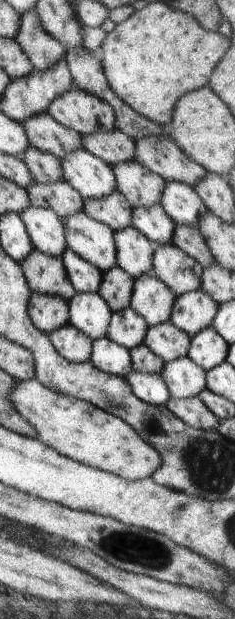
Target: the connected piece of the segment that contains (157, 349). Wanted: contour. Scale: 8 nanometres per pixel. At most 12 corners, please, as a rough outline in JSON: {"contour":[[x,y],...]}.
{"contour":[[168,320],[143,342],[166,363],[187,355],[191,337]]}

